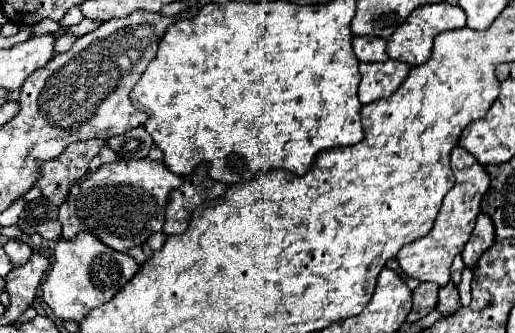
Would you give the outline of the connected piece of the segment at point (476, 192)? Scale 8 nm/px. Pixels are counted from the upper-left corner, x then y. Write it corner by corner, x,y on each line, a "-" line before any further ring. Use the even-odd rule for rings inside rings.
455,147
451,151
451,169
453,169
453,175
455,175
455,185
445,195
441,211
435,219
435,225
433,225
431,233
425,235
423,239
417,239
417,241
405,245
397,253
397,263
409,277
419,279
419,281
431,281
431,283
437,283
439,287
449,283
449,269
451,269
453,257
457,253
461,253
463,245
467,243
467,239
469,239
469,235
475,227
475,219
481,211
481,207
479,207
481,199
489,189
487,171
463,147

